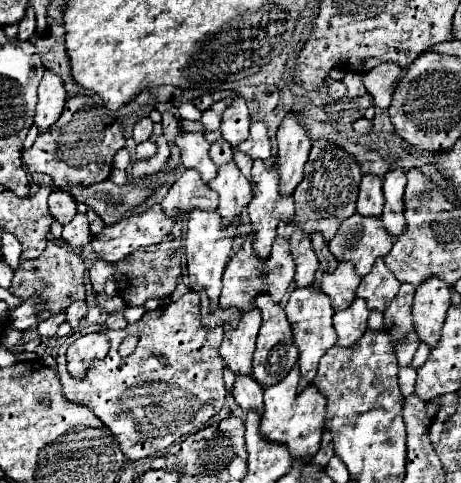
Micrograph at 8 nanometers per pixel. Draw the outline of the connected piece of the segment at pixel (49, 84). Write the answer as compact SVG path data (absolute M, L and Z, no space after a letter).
M46 71L38 87L38 105L34 117L34 125L38 127L40 133L46 133L58 121L58 117L64 111L64 103L66 103L66 91L62 79L52 71Z

